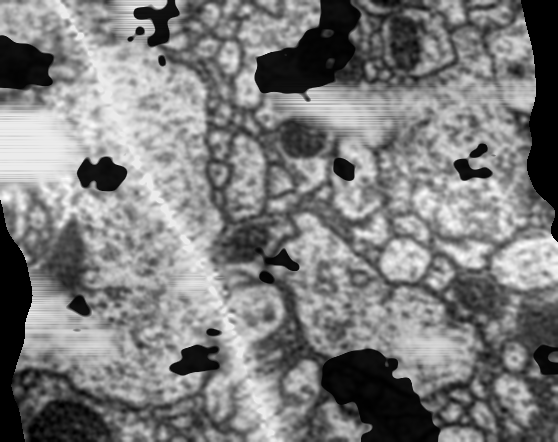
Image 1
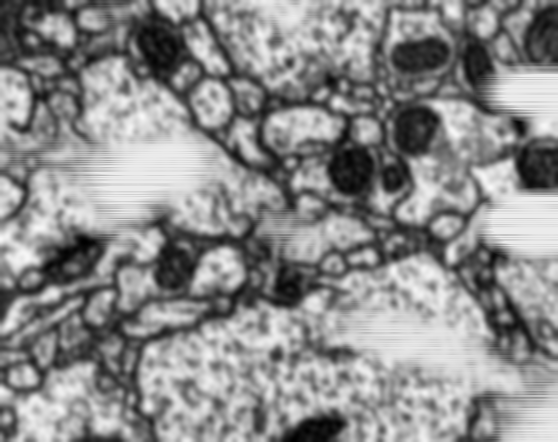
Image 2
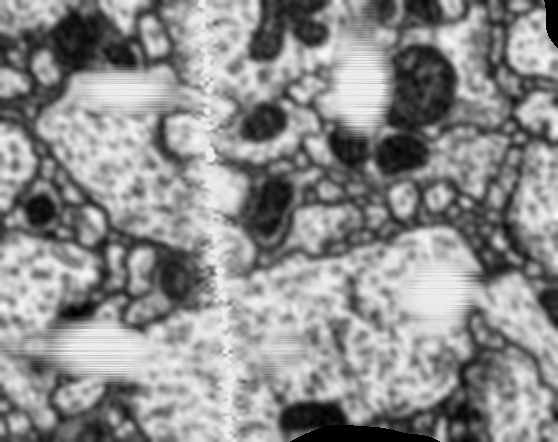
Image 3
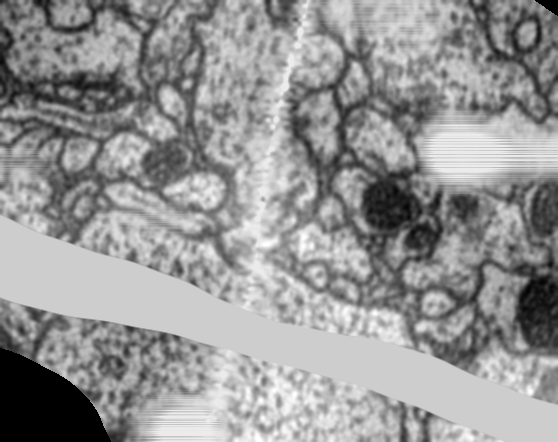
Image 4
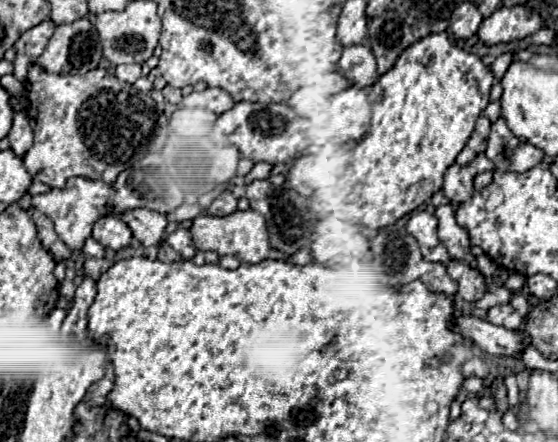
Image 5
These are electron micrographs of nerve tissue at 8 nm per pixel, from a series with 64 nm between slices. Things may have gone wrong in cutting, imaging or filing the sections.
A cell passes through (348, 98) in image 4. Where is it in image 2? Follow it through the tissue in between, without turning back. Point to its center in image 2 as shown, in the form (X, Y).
(252, 99)

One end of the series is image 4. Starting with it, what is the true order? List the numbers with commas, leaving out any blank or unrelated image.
4, 2, 1, 5, 3

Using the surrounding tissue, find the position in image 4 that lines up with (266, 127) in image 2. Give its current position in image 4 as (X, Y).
(345, 111)

